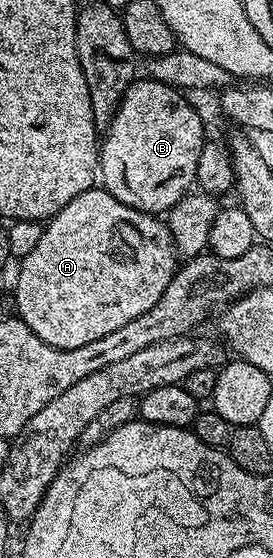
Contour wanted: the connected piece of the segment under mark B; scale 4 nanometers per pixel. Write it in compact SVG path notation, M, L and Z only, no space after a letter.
M152 79L134 80L117 108L117 114L109 128L104 130L103 140L99 145L99 181L110 193L119 199L119 203L127 203L127 207L135 207L144 213L154 215L168 214L179 199L194 188L199 167L199 151L207 140L205 125L201 117L189 106L189 101L180 89L172 89Z

